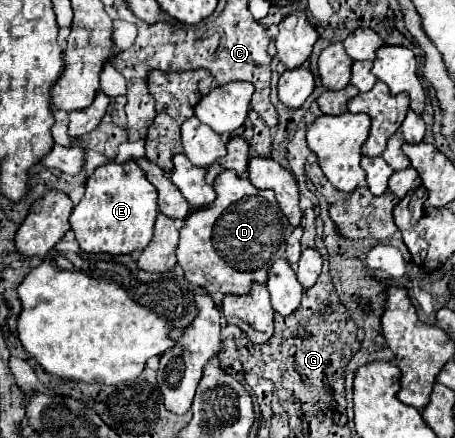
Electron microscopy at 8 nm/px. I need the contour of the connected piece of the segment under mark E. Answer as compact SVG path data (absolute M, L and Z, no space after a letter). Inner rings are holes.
M128 160L126 164L108 162L98 166L86 180L86 194L74 206L70 226L84 252L132 254L142 252L154 234L154 220L158 216L156 188L148 182L142 168Z

